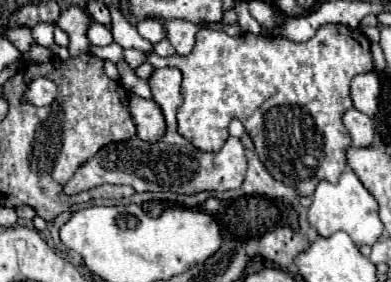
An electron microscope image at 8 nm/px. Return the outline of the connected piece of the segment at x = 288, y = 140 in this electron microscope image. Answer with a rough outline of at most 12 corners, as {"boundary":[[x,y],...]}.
{"boundary":[[201,28],[179,134],[217,152],[231,118],[273,178],[311,196],[351,144],[369,38]]}

